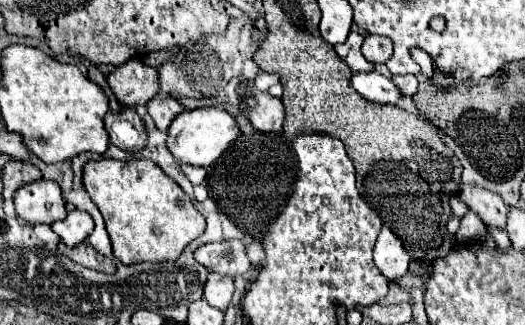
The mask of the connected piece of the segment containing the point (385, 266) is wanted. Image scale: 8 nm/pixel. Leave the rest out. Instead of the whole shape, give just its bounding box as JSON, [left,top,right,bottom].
[374,226,410,280]

